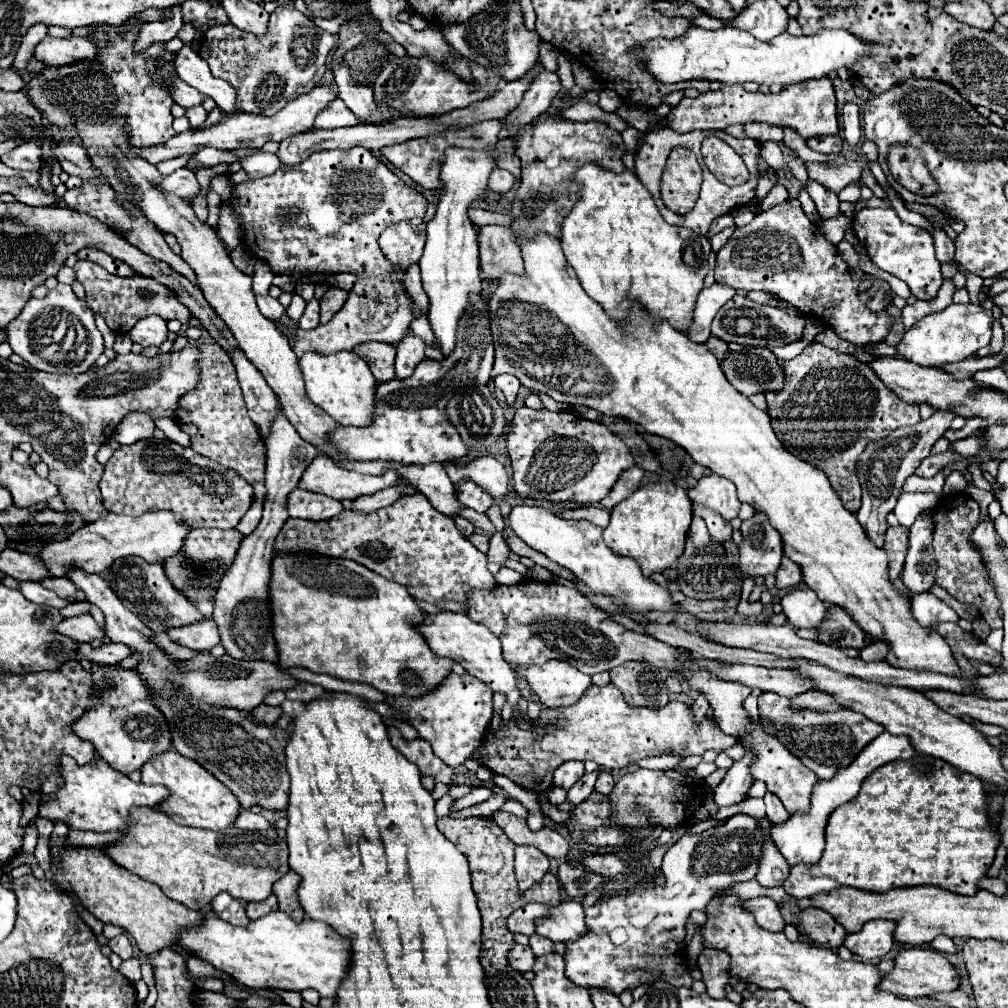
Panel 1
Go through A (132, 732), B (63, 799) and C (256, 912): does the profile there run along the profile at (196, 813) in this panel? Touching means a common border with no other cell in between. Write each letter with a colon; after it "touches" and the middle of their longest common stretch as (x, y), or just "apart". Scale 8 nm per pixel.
A: touches (154, 756)
B: touches (162, 785)
C: apart

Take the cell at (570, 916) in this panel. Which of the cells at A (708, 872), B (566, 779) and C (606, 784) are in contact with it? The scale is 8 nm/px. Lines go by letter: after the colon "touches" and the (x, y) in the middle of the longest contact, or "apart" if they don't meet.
A: touches (586, 927)
B: apart
C: apart

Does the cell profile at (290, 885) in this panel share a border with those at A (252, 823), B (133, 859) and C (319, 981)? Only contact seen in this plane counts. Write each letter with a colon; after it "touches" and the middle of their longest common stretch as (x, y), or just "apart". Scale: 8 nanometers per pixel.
A: apart
B: touches (274, 882)
C: touches (290, 916)

